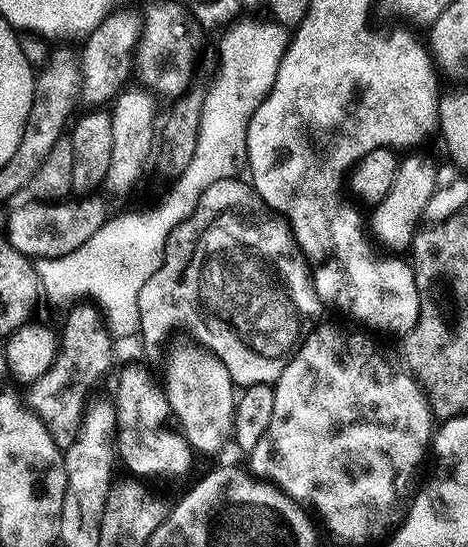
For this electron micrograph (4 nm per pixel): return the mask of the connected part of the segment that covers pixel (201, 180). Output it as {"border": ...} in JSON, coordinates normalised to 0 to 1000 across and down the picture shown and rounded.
{"border":[[[513,33],[476,57],[466,99],[472,124],[440,163],[432,212],[425,214],[425,245],[421,269],[412,291],[391,314],[374,327],[376,336],[368,351],[359,353],[338,373],[335,380],[316,380],[303,388],[291,384],[269,391],[237,393],[229,399],[214,420],[169,450],[158,461],[141,468],[96,473],[96,494],[90,494],[90,530],[96,547],[115,559],[147,558],[156,552],[186,548],[212,559],[224,580],[231,605],[246,620],[284,618],[297,609],[299,569],[295,569],[295,537],[306,521],[321,512],[321,505],[344,486],[355,437],[372,417],[395,406],[421,380],[432,351],[466,329],[502,324],[528,298],[530,265],[526,241],[532,219],[551,201],[560,185],[577,168],[590,137],[588,117],[607,99],[615,79],[609,49],[596,48],[577,37],[538,37]]]}

